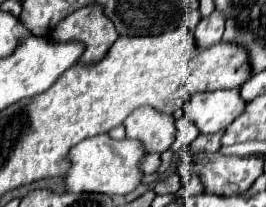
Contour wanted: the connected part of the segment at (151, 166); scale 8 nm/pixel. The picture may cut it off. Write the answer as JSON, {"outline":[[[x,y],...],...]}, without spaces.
{"outline":[[[150,153],[144,157],[142,161],[142,171],[144,173],[156,173],[160,167],[160,155],[158,153]]]}

